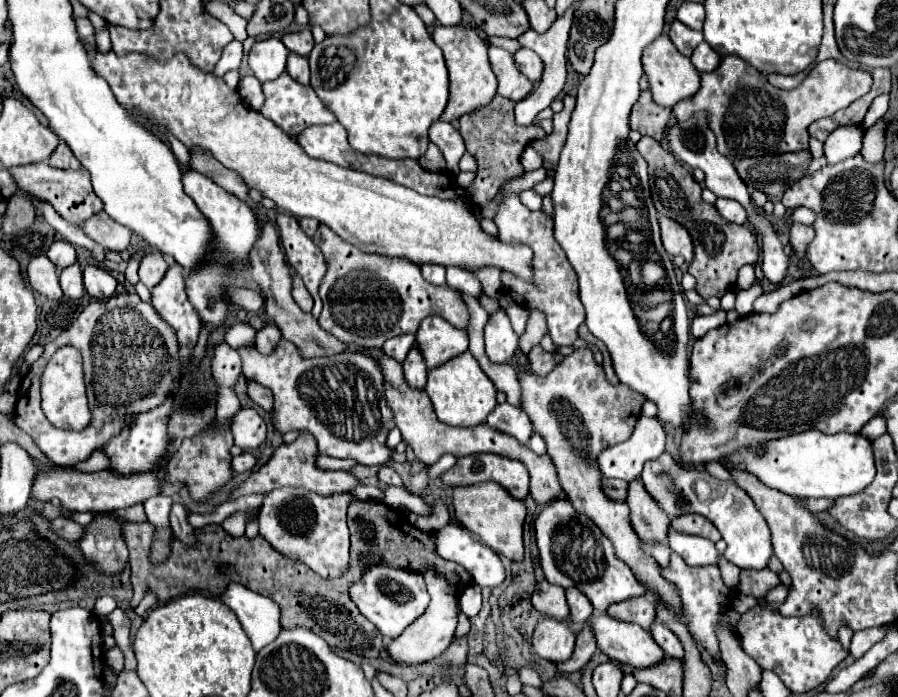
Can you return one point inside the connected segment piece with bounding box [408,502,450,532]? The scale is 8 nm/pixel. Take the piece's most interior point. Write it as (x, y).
(439, 517)

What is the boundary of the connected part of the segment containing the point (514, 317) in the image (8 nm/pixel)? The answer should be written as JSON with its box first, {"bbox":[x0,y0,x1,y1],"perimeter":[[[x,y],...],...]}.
{"bbox":[505,305,528,336],"perimeter":[[[511,305],[505,309],[511,326],[518,336],[521,336],[524,331],[528,320],[528,312],[524,307],[518,305]]]}

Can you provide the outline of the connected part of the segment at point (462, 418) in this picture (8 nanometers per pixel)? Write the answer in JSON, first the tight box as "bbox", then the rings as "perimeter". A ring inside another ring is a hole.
{"bbox":[424,352,496,426],"perimeter":[[[464,352],[442,366],[428,370],[428,382],[424,388],[436,408],[436,416],[442,422],[452,426],[478,426],[486,420],[486,414],[496,406],[496,388],[490,378],[482,372],[476,358],[470,352]]]}

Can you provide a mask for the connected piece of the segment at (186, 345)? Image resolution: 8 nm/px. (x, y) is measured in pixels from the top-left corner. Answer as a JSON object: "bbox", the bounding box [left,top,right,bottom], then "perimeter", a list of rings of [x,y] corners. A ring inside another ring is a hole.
{"bbox":[152,262,202,360],"perimeter":[[[174,262],[170,266],[164,280],[156,288],[152,288],[152,306],[156,308],[158,316],[162,316],[164,322],[172,326],[180,344],[180,356],[188,360],[192,348],[196,346],[202,322],[194,306],[188,302],[182,272],[184,270],[180,268],[180,264]]]}

